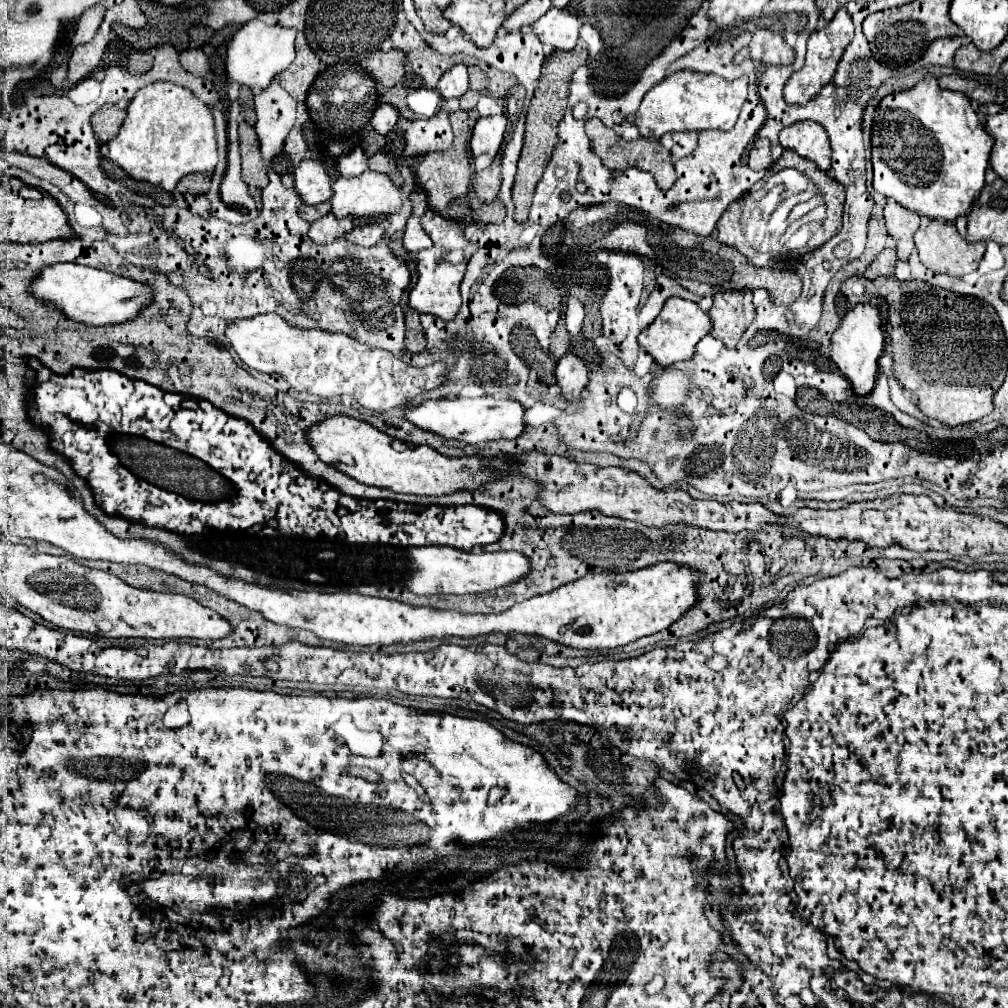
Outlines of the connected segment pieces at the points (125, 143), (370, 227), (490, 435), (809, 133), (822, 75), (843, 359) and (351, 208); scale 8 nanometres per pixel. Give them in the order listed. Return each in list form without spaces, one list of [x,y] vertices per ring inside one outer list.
[[[156,82],[144,86],[136,92],[134,100],[128,106],[128,116],[114,140],[108,142],[108,158],[116,162],[128,176],[134,180],[144,180],[152,186],[160,186],[168,192],[174,190],[180,178],[186,174],[210,174],[218,162],[216,136],[214,136],[214,120],[212,112],[206,104],[200,104],[192,92],[180,88],[172,82]]]
[[[364,224],[356,226],[350,234],[346,234],[346,240],[358,246],[374,246],[384,236],[384,230],[380,224]]]
[[[492,396],[480,398],[452,398],[452,400],[424,400],[418,406],[404,408],[404,418],[420,430],[452,438],[464,444],[484,444],[486,440],[512,440],[524,430],[524,408],[516,400],[502,400]]]
[[[796,122],[780,132],[780,144],[816,164],[818,170],[830,170],[830,140],[816,122]]]
[[[840,8],[836,12],[836,16],[832,18],[832,22],[824,30],[812,32],[812,36],[808,40],[806,64],[800,72],[792,74],[792,78],[784,86],[784,102],[788,102],[788,104],[806,104],[818,95],[826,84],[830,84],[846,46],[852,42],[852,36],[854,36],[854,24],[852,24],[846,8]]]
[[[858,304],[842,318],[838,330],[832,336],[832,350],[830,350],[830,360],[850,380],[852,392],[856,396],[868,396],[872,392],[878,372],[878,358],[882,356],[882,352],[884,352],[884,332],[880,308],[872,304]]]
[[[372,170],[362,172],[358,178],[338,178],[332,184],[334,196],[330,198],[332,204],[332,214],[342,220],[342,218],[378,218],[378,216],[390,216],[396,214],[402,206],[400,200],[400,188],[392,184],[392,180],[386,174],[378,174]]]

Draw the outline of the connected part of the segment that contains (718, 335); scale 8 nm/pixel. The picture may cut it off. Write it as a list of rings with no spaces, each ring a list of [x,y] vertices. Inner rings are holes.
[[[752,290],[718,292],[714,296],[714,306],[708,314],[712,320],[710,334],[716,340],[722,340],[728,348],[734,348],[756,316]]]

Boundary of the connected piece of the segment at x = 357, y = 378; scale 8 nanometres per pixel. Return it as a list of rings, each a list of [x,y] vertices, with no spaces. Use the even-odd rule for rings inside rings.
[[[258,314],[254,318],[234,320],[228,324],[224,336],[240,360],[250,368],[282,374],[296,390],[310,394],[350,394],[360,406],[376,412],[386,412],[398,406],[404,408],[414,396],[428,392],[446,380],[444,362],[414,368],[404,364],[398,356],[362,344],[360,340],[348,338],[346,334],[292,328],[284,324],[284,320],[280,320],[276,314]]]

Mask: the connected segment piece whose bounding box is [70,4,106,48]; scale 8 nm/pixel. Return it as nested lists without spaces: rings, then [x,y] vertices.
[[[98,4],[98,6],[94,6],[94,8],[86,10],[86,12],[80,16],[78,26],[76,26],[76,34],[74,34],[72,42],[70,42],[70,46],[72,46],[72,48],[74,48],[74,46],[80,46],[80,44],[86,44],[86,42],[90,42],[90,40],[94,38],[96,30],[98,30],[98,28],[100,28],[100,24],[102,24],[104,12],[106,12],[106,10],[104,10],[104,6],[102,6],[102,4]]]

